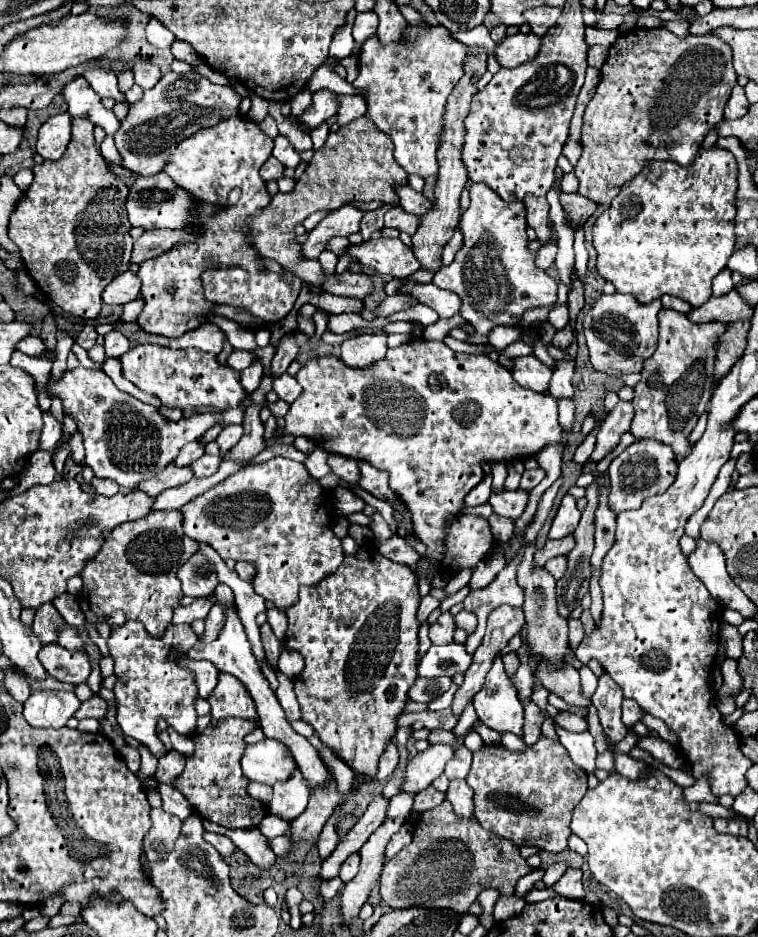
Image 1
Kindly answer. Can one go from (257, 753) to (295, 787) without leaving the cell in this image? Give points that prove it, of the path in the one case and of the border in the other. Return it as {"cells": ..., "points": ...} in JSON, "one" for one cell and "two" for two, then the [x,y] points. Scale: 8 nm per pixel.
{"cells":"two","points":[[273,787],[274,784],[280,782],[287,782],[288,780],[290,780],[290,778],[295,774],[295,771],[297,769]]}

